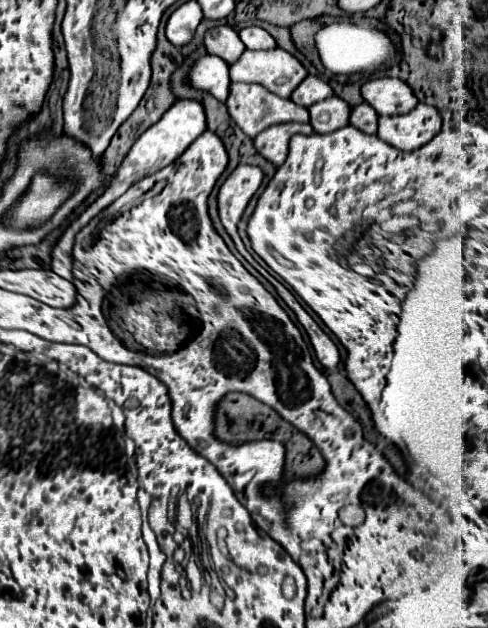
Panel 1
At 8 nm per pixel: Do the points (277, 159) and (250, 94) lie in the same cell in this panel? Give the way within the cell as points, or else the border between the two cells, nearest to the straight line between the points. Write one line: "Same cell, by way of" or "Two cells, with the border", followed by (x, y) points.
Two cells, with the border (253, 138), (256, 138), (264, 129), (269, 129), (272, 125), (289, 122), (309, 124)

